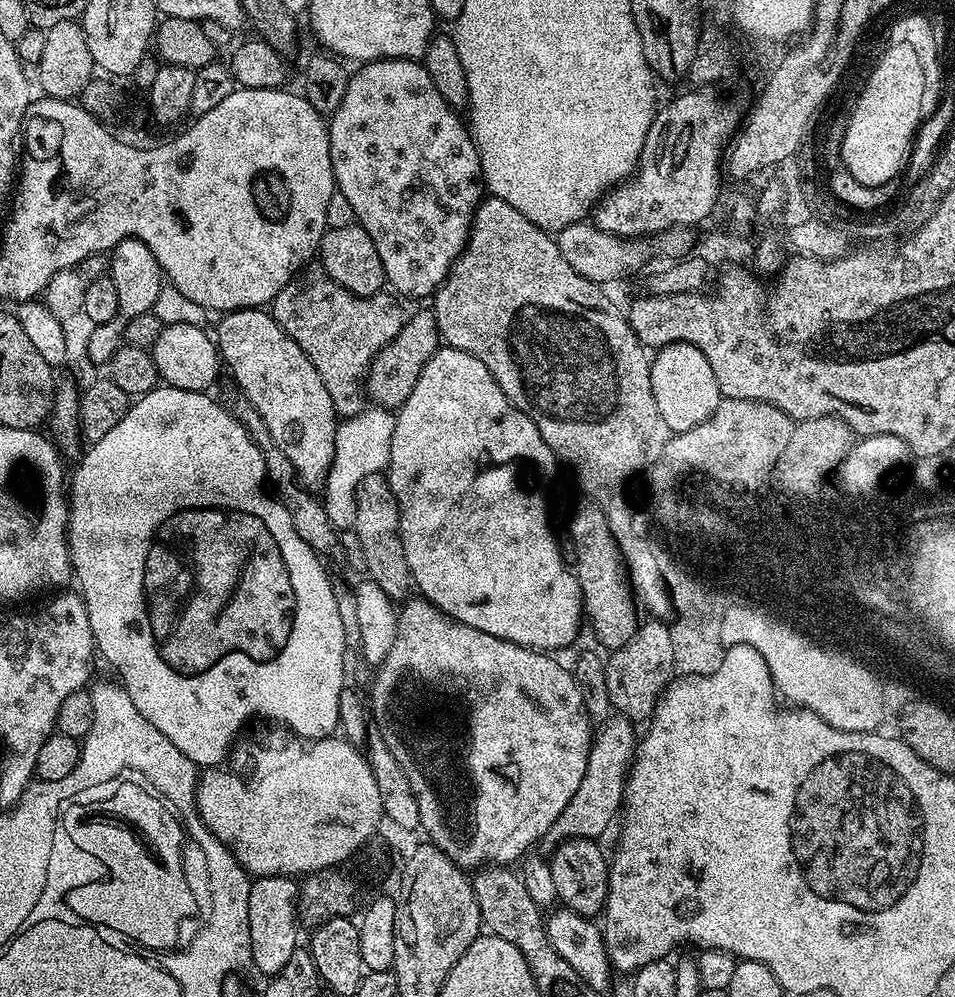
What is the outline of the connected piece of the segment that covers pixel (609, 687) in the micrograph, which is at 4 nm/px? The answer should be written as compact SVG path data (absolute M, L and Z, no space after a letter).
M648 618L636 629L636 636L626 646L615 649L607 657L606 690L613 709L633 722L647 721L664 691L674 679L677 669L671 664L671 641L663 619Z

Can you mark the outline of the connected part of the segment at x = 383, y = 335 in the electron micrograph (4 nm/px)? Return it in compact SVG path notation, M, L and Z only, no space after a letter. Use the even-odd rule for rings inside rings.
M315 267L296 275L273 298L270 311L278 326L302 346L302 354L314 362L314 370L318 370L326 390L330 390L337 417L358 415L366 408L362 389L372 359L398 338L406 313L400 309L401 301L395 295L381 290L372 296L355 296L331 280L323 267Z

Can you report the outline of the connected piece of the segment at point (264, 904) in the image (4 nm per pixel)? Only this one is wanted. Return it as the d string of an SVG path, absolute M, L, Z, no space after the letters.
M257 876L250 886L250 950L251 967L257 968L264 978L277 976L290 962L290 954L298 946L296 924L298 925L298 901L300 884L290 876Z

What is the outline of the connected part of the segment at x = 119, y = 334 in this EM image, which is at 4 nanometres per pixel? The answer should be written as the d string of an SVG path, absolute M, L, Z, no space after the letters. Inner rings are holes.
M136 237L124 239L112 249L109 275L118 293L118 313L106 323L93 325L89 329L91 332L86 342L86 352L89 358L100 366L107 365L117 350L123 347L126 327L139 314L153 309L156 298L164 285L164 275L161 267L158 266L157 258L151 253L150 248Z

